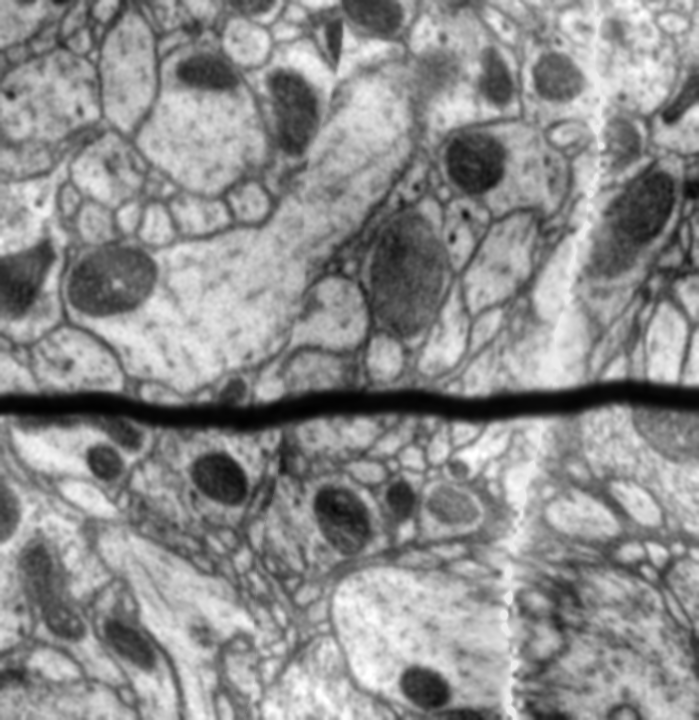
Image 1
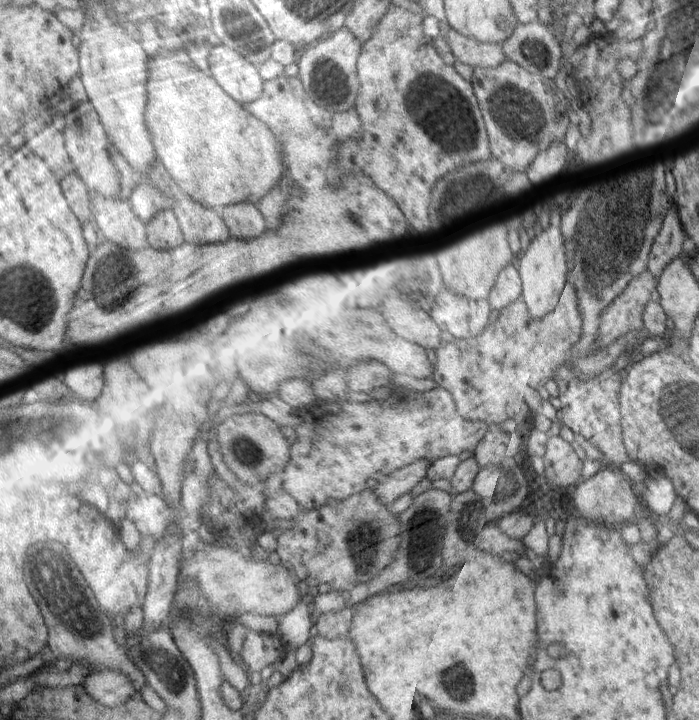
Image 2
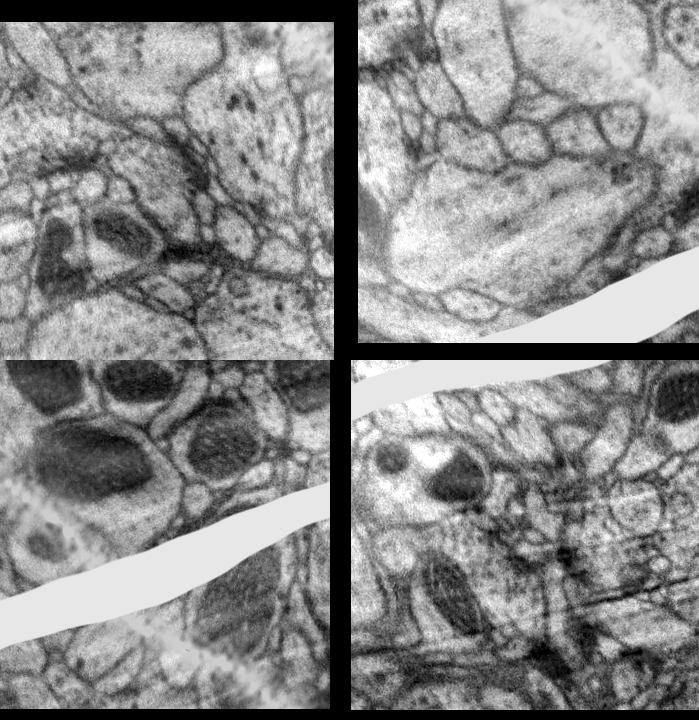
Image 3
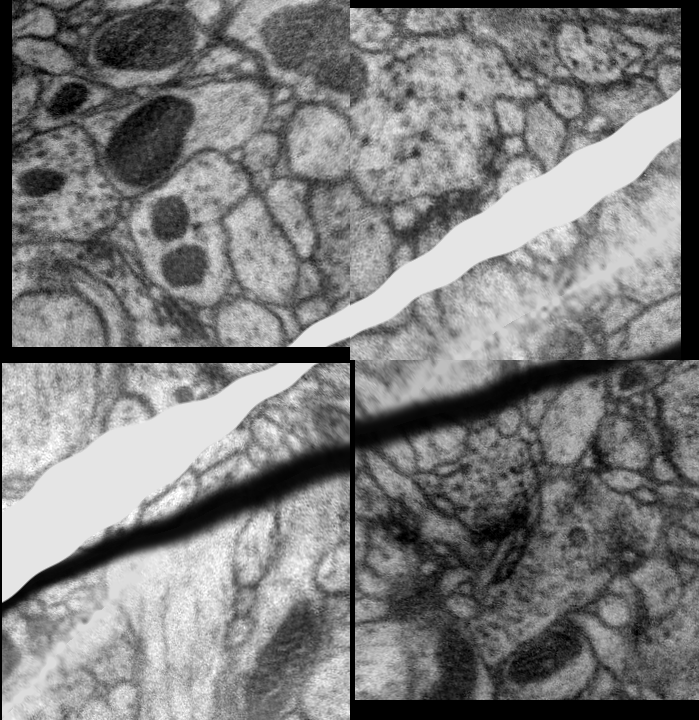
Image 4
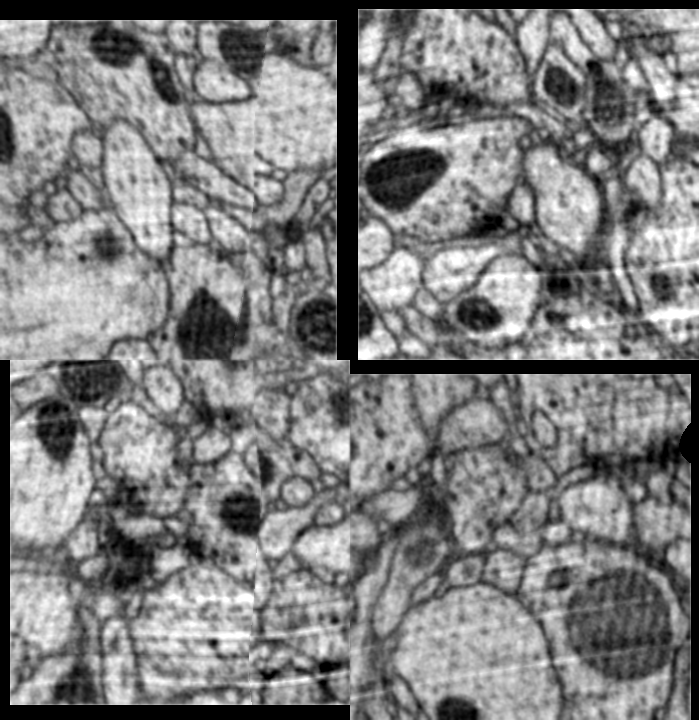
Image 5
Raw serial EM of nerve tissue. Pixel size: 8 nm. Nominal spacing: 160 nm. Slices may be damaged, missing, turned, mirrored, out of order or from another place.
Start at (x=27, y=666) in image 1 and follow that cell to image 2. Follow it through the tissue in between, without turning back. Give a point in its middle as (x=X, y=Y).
(x=111, y=688)

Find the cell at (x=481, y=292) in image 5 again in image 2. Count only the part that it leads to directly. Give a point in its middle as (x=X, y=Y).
(x=543, y=277)

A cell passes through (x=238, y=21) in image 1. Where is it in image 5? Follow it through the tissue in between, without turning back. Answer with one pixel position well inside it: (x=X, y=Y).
(x=216, y=83)

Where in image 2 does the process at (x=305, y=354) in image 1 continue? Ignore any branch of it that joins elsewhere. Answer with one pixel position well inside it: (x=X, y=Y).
(x=358, y=335)

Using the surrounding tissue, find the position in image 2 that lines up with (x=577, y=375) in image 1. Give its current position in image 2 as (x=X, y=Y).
(x=597, y=323)

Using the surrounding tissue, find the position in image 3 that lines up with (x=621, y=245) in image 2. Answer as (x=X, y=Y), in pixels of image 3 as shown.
(x=241, y=632)

